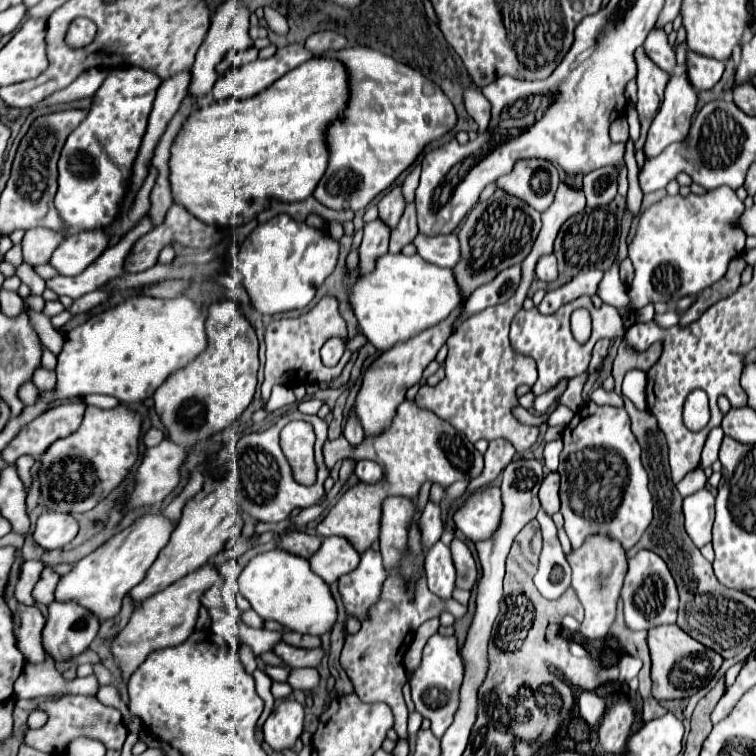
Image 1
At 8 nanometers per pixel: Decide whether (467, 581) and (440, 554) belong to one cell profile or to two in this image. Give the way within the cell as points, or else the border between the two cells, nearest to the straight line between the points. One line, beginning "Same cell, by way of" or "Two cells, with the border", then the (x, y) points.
Two cells, with the border (449, 545), (452, 558), (454, 559), (454, 566), (457, 570), (457, 588)

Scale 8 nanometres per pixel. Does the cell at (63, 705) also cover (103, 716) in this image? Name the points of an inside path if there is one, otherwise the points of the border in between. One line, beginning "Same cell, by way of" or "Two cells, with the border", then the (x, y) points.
Same cell, by way of (83, 714)

